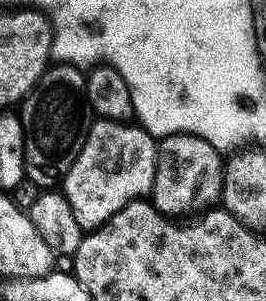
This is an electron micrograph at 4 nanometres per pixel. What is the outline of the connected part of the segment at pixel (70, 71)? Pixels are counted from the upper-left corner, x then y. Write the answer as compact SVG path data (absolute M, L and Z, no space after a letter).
M54 63L38 75L36 86L19 105L25 131L25 179L35 182L39 189L56 189L83 150L91 123L85 78L86 73L76 64Z

